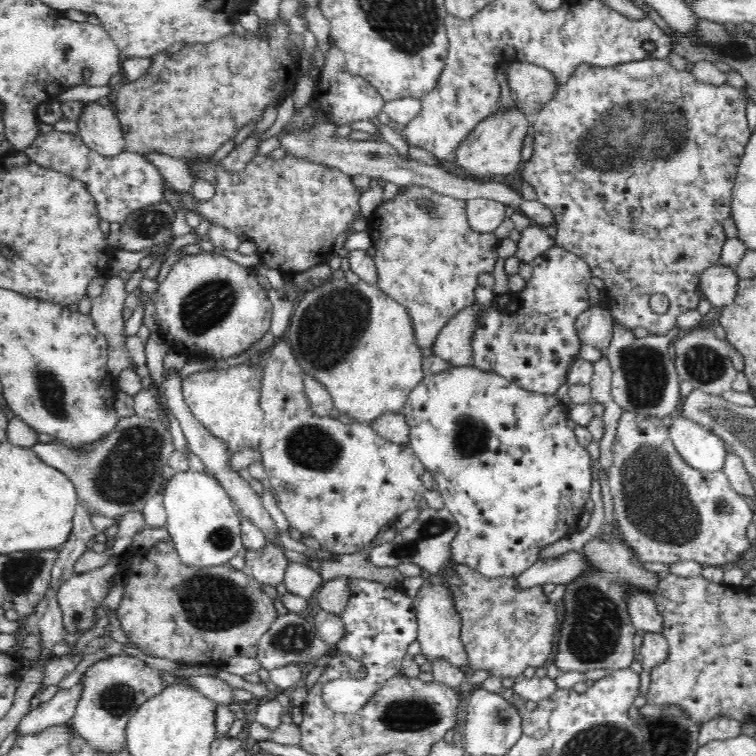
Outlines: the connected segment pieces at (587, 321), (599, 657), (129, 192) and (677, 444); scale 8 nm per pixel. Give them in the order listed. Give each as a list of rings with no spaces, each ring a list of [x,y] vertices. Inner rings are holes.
[[[590,306],[590,310],[584,314],[580,313],[573,322],[580,343],[604,350],[612,338],[614,319],[611,312],[606,312],[606,308],[600,306]],[[584,314],[588,316],[584,318]]]
[[[614,526],[612,538],[602,538],[598,534],[594,540],[586,542],[582,554],[588,560],[590,572],[578,580],[566,583],[566,592],[560,600],[560,632],[555,642],[554,666],[564,672],[586,673],[596,668],[613,671],[629,667],[636,659],[634,635],[637,633],[627,611],[630,594],[644,592],[653,594],[658,584],[658,575],[642,567],[643,562],[623,539],[621,530]]]
[[[60,131],[38,135],[24,148],[24,154],[42,169],[61,173],[84,184],[100,220],[122,223],[133,210],[164,202],[161,186],[163,176],[142,154],[124,150],[117,155],[101,155],[88,148],[77,133]]]
[[[673,416],[668,433],[675,450],[689,466],[707,472],[723,469],[729,447],[720,436],[681,416]]]

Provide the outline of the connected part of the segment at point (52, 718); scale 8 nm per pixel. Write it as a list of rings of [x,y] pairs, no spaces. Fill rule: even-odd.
[[[78,686],[59,690],[46,702],[34,702],[33,707],[17,723],[16,732],[20,737],[38,734],[50,726],[70,723],[75,713]]]

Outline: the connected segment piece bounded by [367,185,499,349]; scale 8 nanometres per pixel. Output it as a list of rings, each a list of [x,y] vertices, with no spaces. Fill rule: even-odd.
[[[408,185],[405,193],[394,192],[394,198],[373,208],[367,219],[367,232],[375,250],[373,256],[377,272],[377,286],[396,302],[404,305],[411,315],[416,343],[420,348],[432,348],[442,327],[461,309],[475,301],[474,290],[482,272],[492,273],[498,258],[499,240],[494,232],[477,232],[468,224],[467,202],[434,192],[431,187]],[[413,199],[431,199],[435,204],[434,216],[416,207]]]

